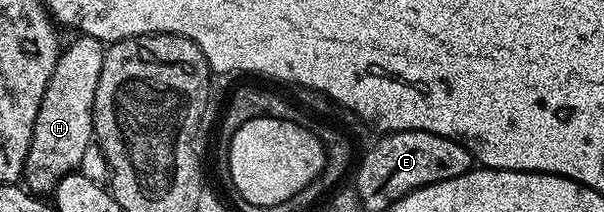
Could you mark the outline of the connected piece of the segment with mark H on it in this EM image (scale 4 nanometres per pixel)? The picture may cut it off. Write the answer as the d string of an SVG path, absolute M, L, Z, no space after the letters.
M79 35L76 38L68 49L66 46L60 52L37 111L37 123L33 127L33 139L29 143L22 176L26 188L36 195L50 194L61 178L76 172L82 166L79 164L87 148L93 145L95 92L103 70L105 45L92 37Z

